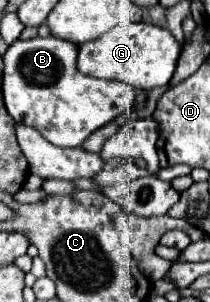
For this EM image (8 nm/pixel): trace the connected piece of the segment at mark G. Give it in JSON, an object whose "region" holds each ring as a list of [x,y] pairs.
{"region":[[[131,23],[131,25],[117,25],[99,39],[79,45],[77,69],[89,77],[123,81],[133,89],[149,91],[169,83],[177,67],[179,55],[181,55],[181,45],[167,29],[149,23]]]}

